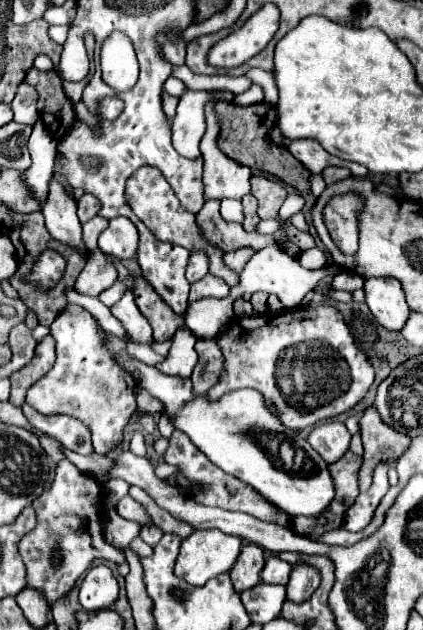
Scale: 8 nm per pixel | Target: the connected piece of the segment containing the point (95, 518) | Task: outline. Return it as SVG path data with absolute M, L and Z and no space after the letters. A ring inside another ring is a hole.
M62 460L56 466L52 486L40 498L34 500L32 506L38 516L38 526L22 538L20 554L24 556L24 564L28 568L28 586L42 590L50 604L54 604L58 598L66 596L72 590L76 578L88 568L92 560L108 558L116 564L124 562L124 554L110 546L102 534L100 516L104 498L104 486L100 486L94 478L82 474L72 462ZM56 542L60 542L60 566L50 564Z

